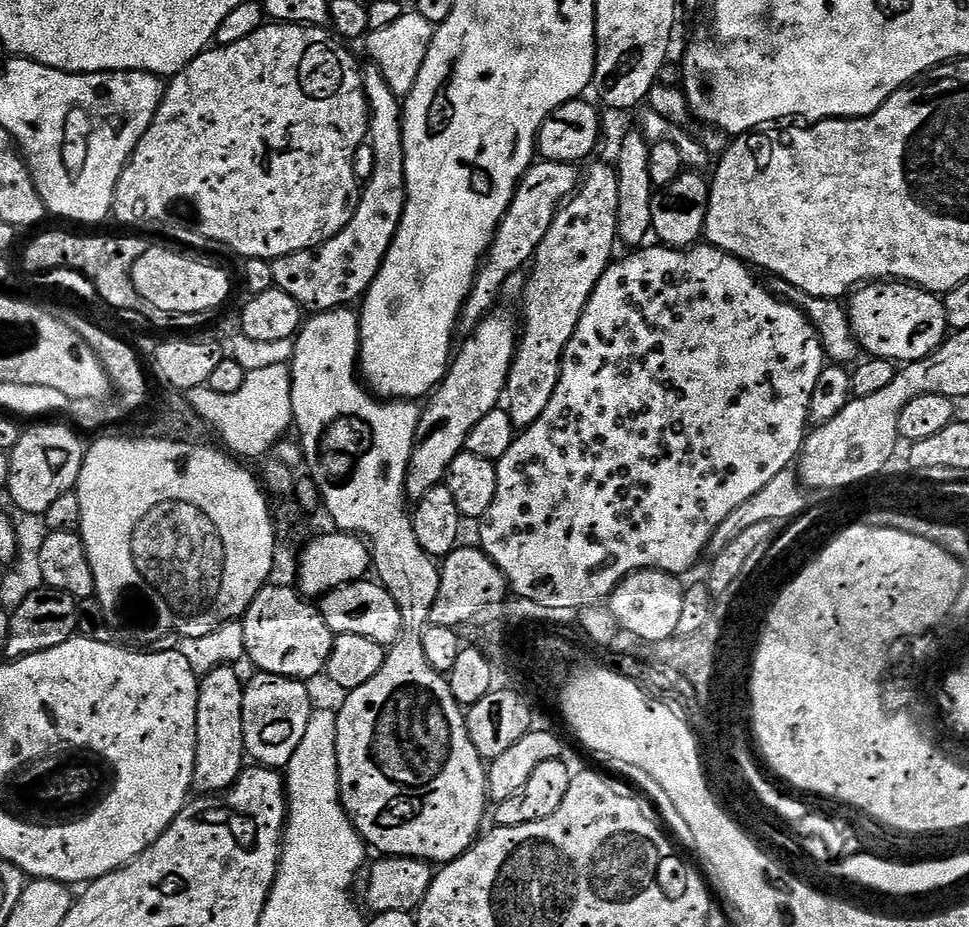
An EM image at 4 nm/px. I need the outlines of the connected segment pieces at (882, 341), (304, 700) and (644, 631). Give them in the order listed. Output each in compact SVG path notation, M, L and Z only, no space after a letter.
M869 282L851 293L846 307L852 337L869 357L877 356L893 362L921 360L940 347L950 335L943 299L937 293L907 282Z
M256 672L253 675L253 680L250 679L244 686L244 697L242 698L242 730L244 731L244 751L249 757L252 756L257 765L265 768L274 768L277 770L287 769L290 758L294 754L294 750L298 750L298 742L302 742L302 734L306 734L306 726L310 722L312 713L314 711L314 703L312 704L312 696L308 693L309 685L302 680L291 680L290 678L282 678L281 676L275 676L274 674L266 674L265 672Z
M655 570L634 572L631 576L625 578L613 590L610 597L610 609L619 627L645 645L675 637L678 630L678 618L682 614L682 598L684 597L685 589L685 585L680 583L681 581L677 577L671 576L669 572L658 572Z

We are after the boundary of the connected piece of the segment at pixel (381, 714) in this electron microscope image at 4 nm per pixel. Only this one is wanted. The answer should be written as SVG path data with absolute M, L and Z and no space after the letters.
M351 307L331 308L328 312L318 312L309 315L303 321L302 327L296 333L294 339L294 354L290 361L292 369L292 418L295 431L300 431L304 435L302 439L303 463L309 468L311 479L314 481L319 499L322 501L322 508L332 515L332 520L337 529L342 532L354 532L358 536L367 538L370 541L370 551L372 563L374 565L375 579L383 588L388 591L390 598L398 606L402 614L404 632L395 644L387 649L382 670L370 678L370 682L362 682L362 686L351 689L344 700L344 705L336 712L338 722L338 738L336 739L336 753L338 754L338 774L340 775L340 801L344 804L344 809L352 819L352 825L360 831L364 837L365 845L374 847L388 858L411 858L425 862L447 862L457 860L464 852L467 852L476 843L481 835L482 827L480 823L484 820L484 807L490 804L488 799L488 770L483 756L474 750L474 742L470 742L468 733L468 721L462 711L461 704L451 693L449 681L438 670L427 661L426 653L423 649L420 635L430 624L430 610L434 606L434 598L438 598L438 586L440 585L440 569L437 561L418 546L418 538L414 534L414 526L410 515L409 505L406 503L406 474L410 466L412 451L416 445L416 431L420 425L420 414L422 411L419 403L411 400L393 400L391 398L377 398L362 383L358 375L358 365L360 362L360 318Z

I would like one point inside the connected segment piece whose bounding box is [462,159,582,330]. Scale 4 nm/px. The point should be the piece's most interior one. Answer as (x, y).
(545, 187)

